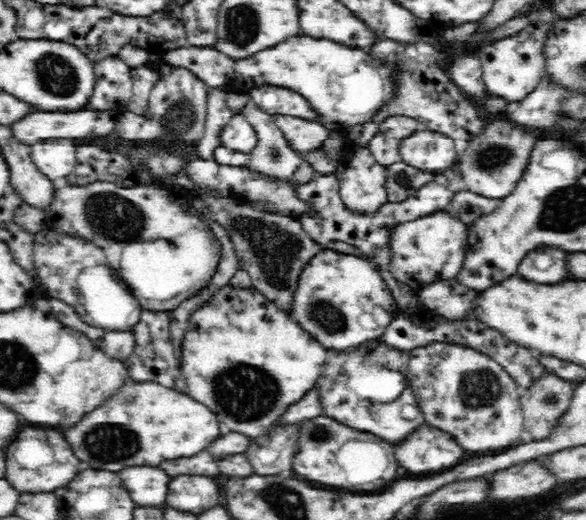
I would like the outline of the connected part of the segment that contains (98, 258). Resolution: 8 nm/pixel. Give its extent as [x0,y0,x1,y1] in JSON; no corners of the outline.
[34,227,110,317]

